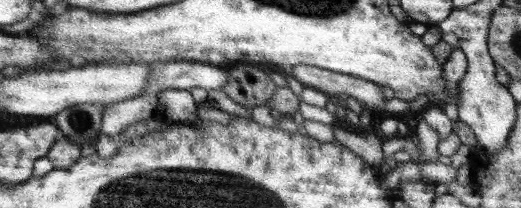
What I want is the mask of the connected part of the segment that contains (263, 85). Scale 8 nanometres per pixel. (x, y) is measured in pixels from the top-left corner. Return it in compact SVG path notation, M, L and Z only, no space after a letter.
M235 63L227 67L230 79L223 91L235 103L246 108L266 105L273 97L277 88L276 83L265 69L251 64Z

